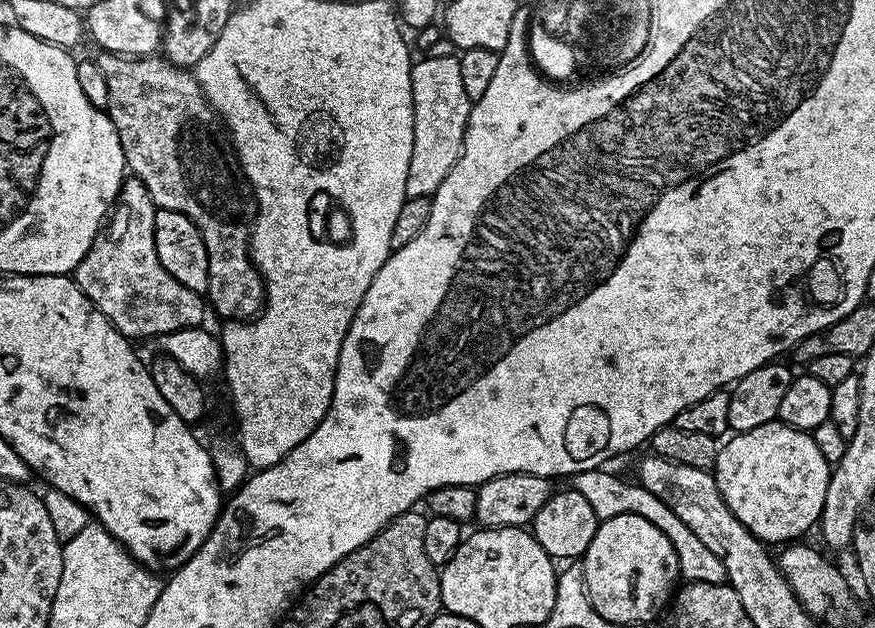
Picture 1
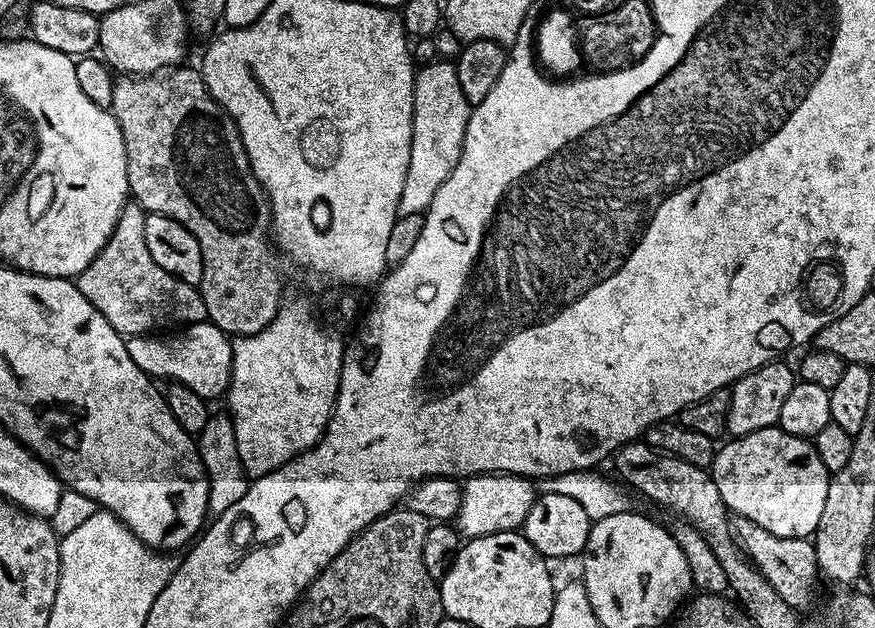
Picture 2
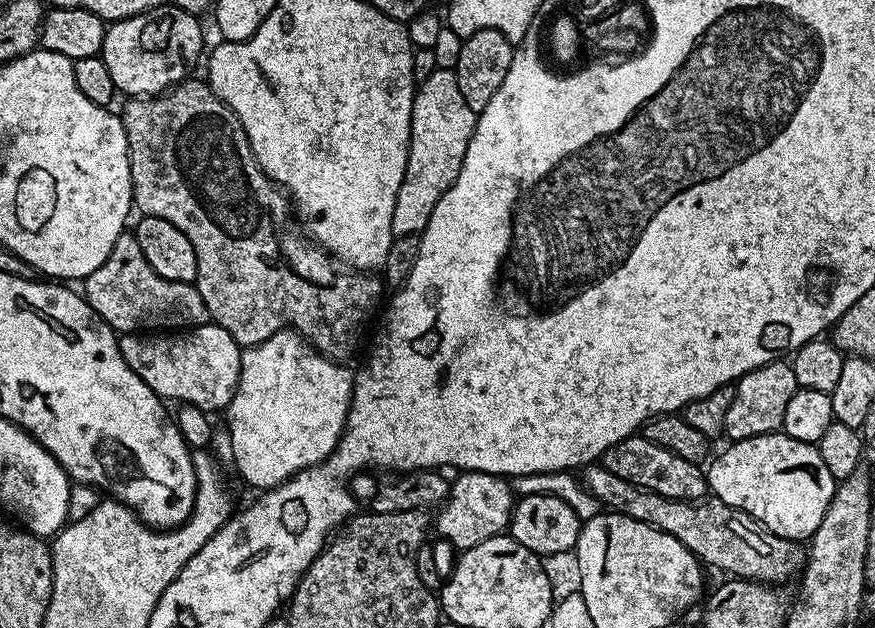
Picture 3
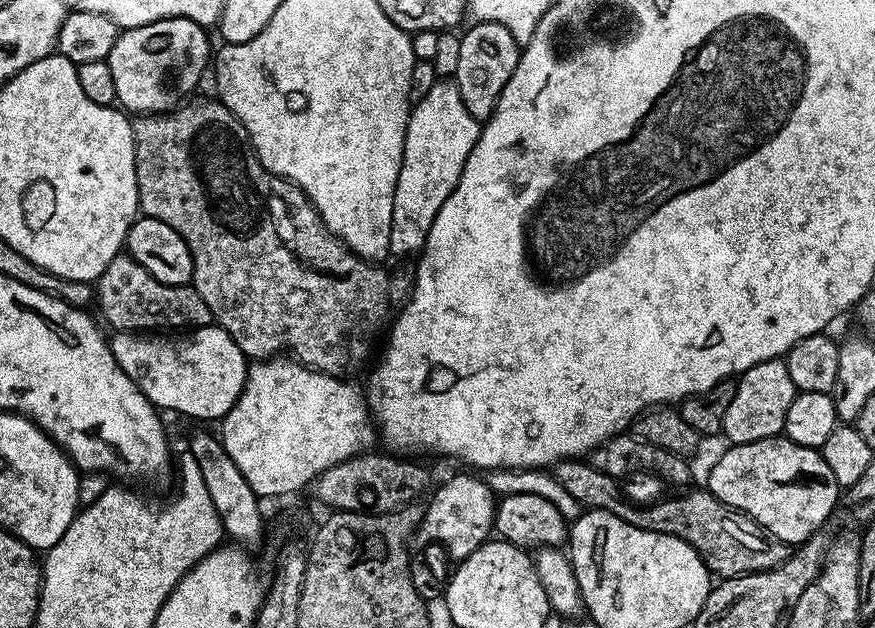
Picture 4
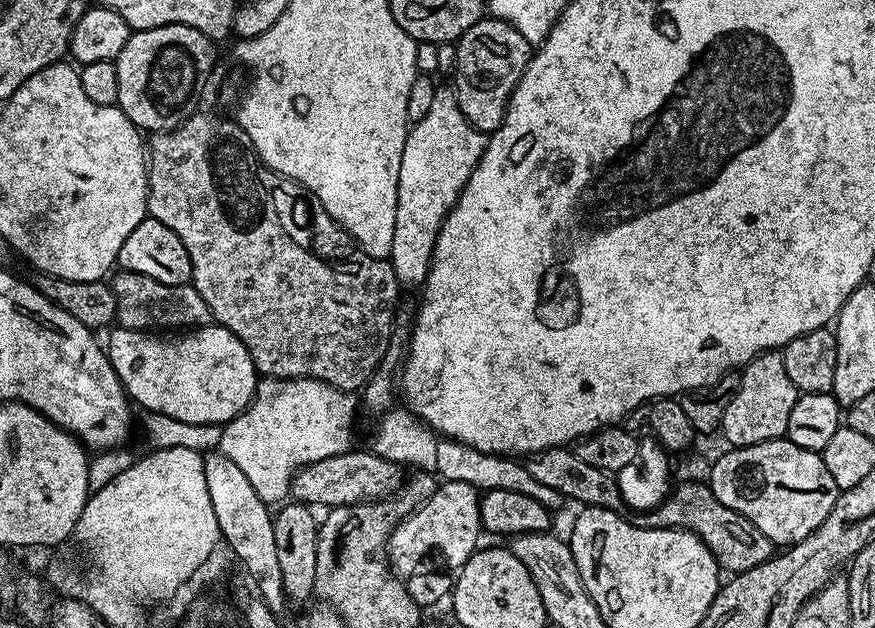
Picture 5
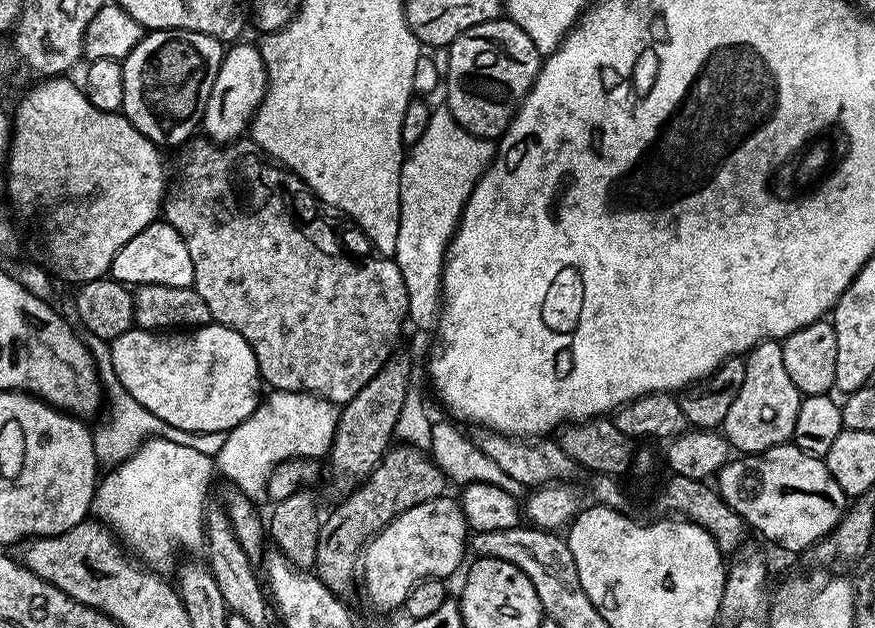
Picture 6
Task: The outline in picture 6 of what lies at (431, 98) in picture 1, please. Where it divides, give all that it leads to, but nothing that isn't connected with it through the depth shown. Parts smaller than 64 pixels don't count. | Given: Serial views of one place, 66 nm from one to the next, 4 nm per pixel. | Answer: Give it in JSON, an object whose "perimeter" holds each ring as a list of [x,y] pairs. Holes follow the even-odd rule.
{"perimeter":[[[437,107],[422,138],[407,149],[400,168],[400,217],[398,246],[394,259],[406,282],[407,319],[416,328],[435,329],[442,301],[440,284],[444,280],[444,256],[448,244],[460,225],[466,202],[474,186],[484,177],[484,171],[496,157],[496,144],[470,134],[448,113],[447,107]]]}

